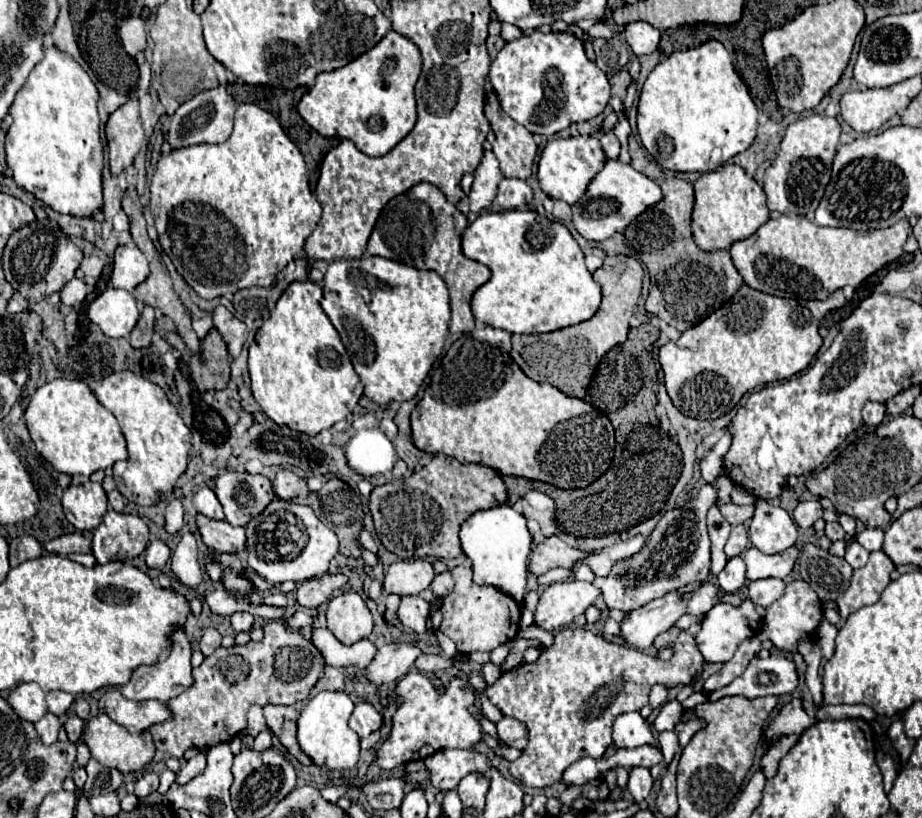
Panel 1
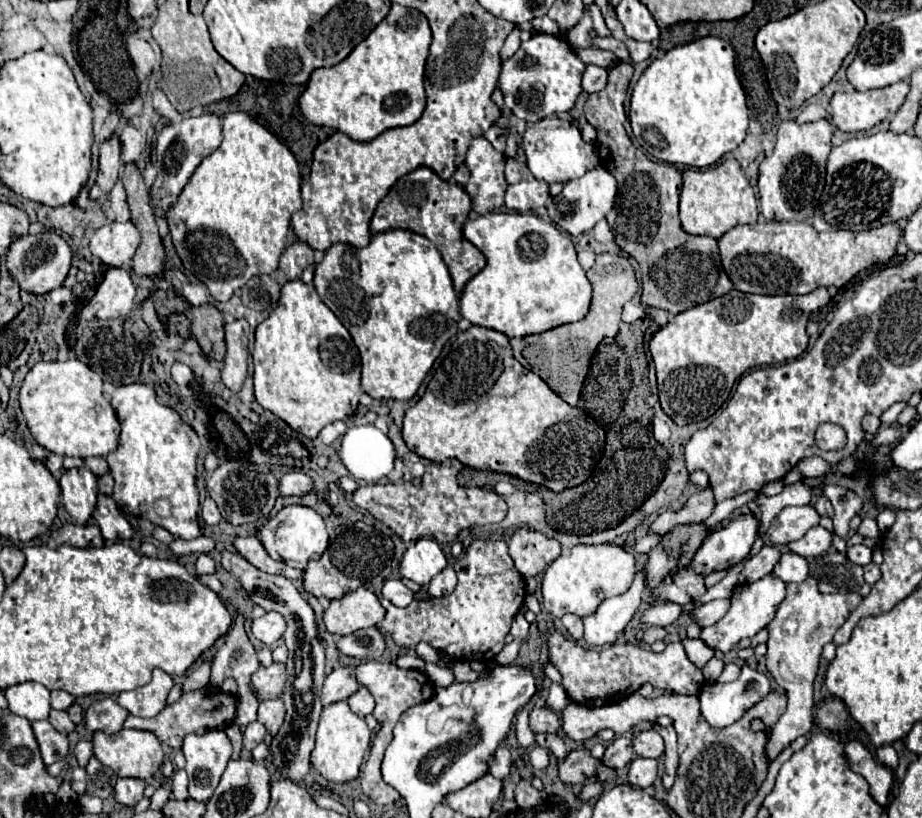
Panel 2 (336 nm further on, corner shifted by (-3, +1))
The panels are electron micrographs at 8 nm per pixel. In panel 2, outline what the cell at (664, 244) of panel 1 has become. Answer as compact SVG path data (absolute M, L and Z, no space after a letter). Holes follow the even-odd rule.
M619 62L609 68L607 86L597 94L589 94L589 98L585 100L585 118L597 130L595 148L601 156L601 164L615 176L619 184L613 208L613 234L617 246L621 246L623 252L627 252L639 262L643 278L641 300L645 306L663 308L671 314L679 314L687 308L731 292L733 284L721 266L717 240L709 236L691 236L681 228L677 216L683 184L679 170L673 164L650 160L631 144L625 132L625 116L621 108L627 96L627 84L631 76L633 66L627 62Z

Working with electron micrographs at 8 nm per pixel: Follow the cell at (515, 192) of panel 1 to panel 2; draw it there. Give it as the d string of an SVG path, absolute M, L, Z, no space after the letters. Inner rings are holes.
M525 178L517 184L511 184L505 194L505 206L517 212L537 210L545 206L547 200L549 200L549 184L535 178Z

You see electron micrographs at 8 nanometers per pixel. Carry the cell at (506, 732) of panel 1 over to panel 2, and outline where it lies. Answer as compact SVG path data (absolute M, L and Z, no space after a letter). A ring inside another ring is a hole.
M533 708L529 714L529 724L535 734L539 732L557 732L561 728L561 718L551 708Z

